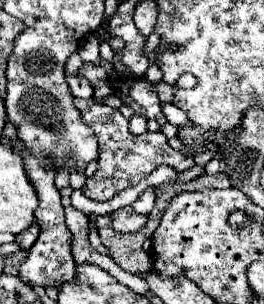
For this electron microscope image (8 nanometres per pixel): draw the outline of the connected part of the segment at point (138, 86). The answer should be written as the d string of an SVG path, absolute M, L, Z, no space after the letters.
M135 80L129 88L131 98L145 110L147 118L159 118L161 116L161 100L153 92L153 84L145 80Z

